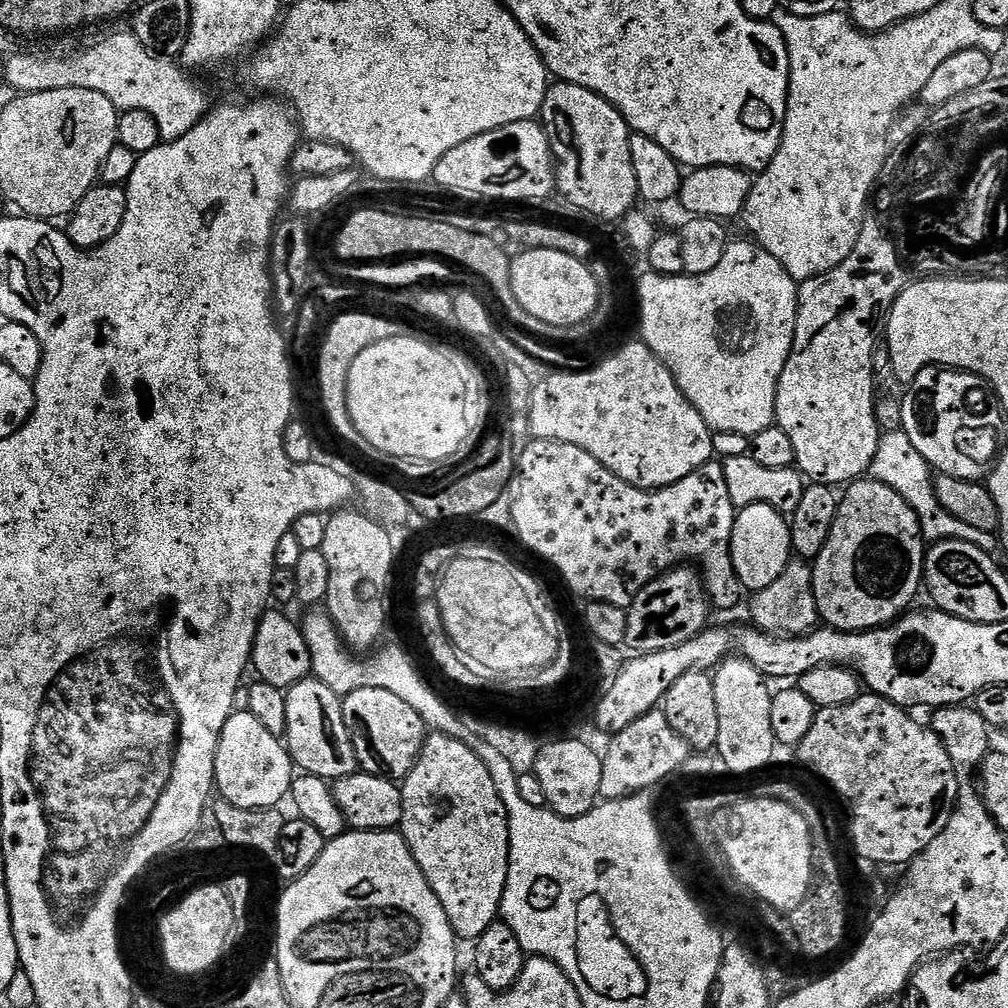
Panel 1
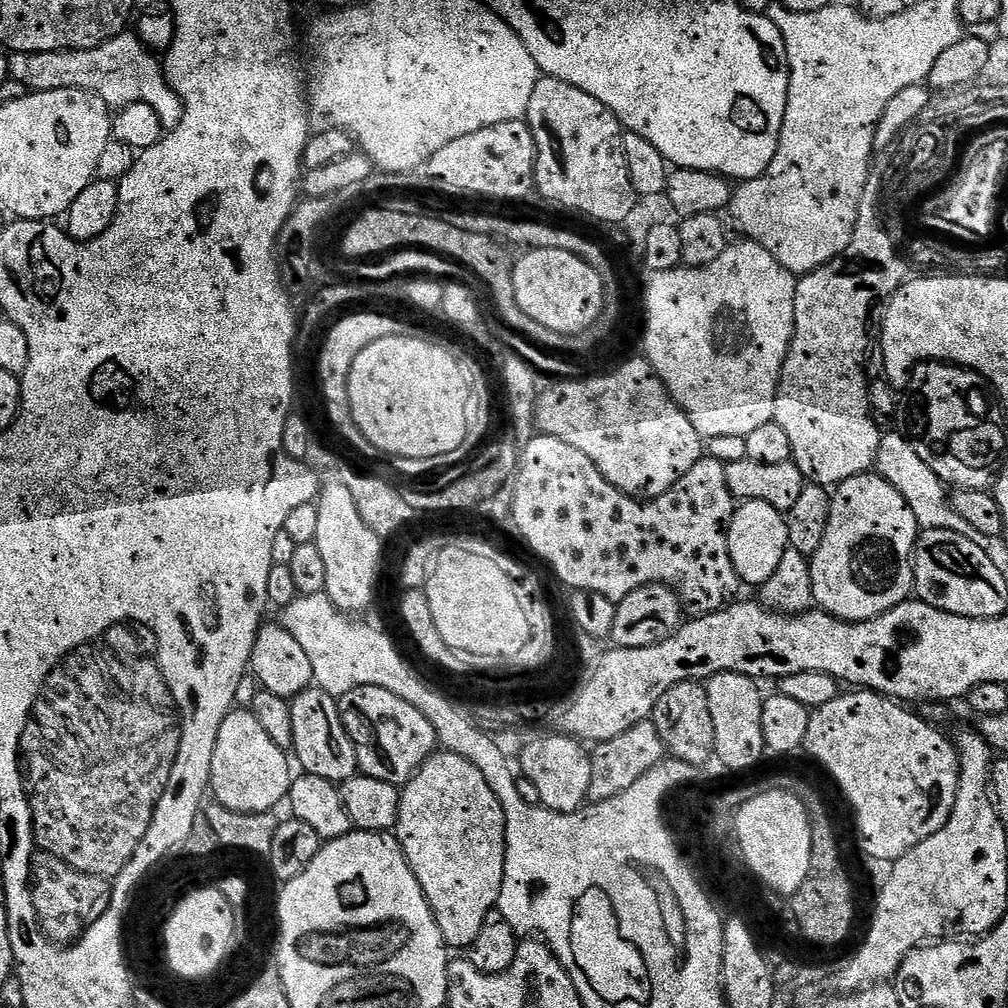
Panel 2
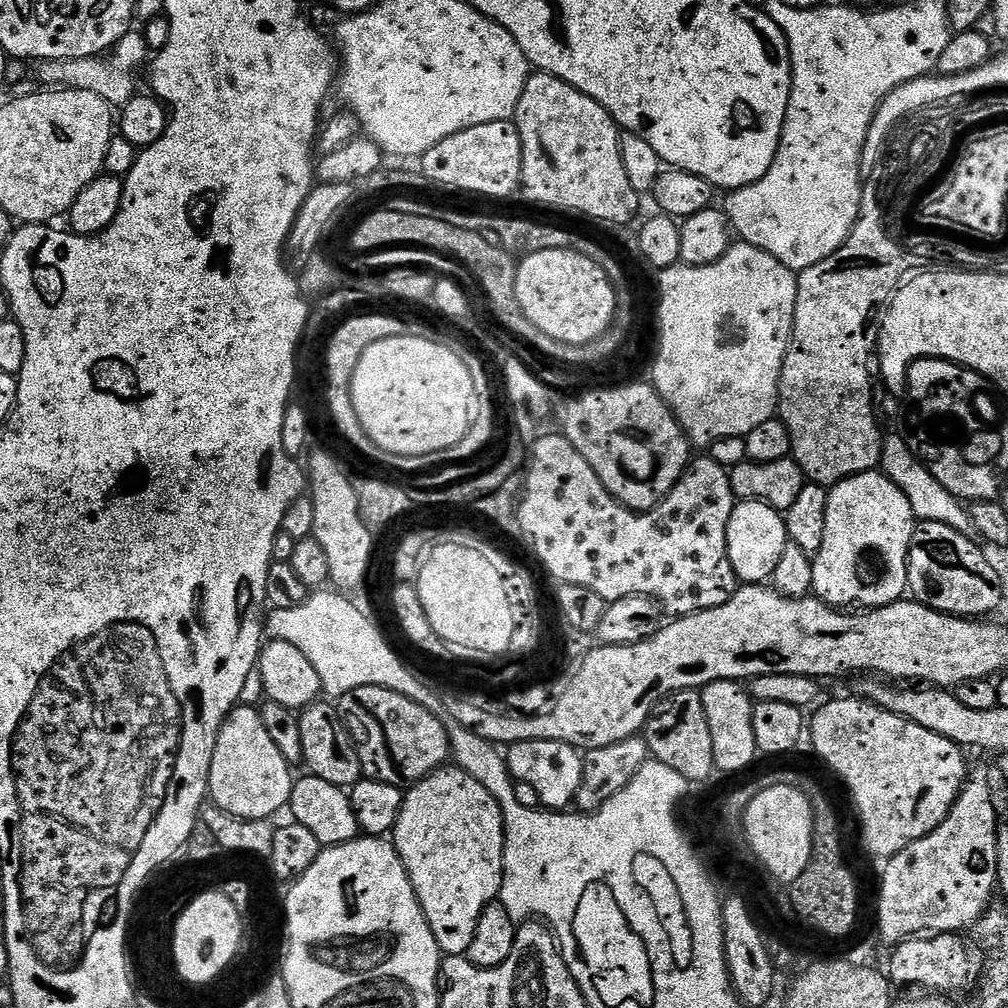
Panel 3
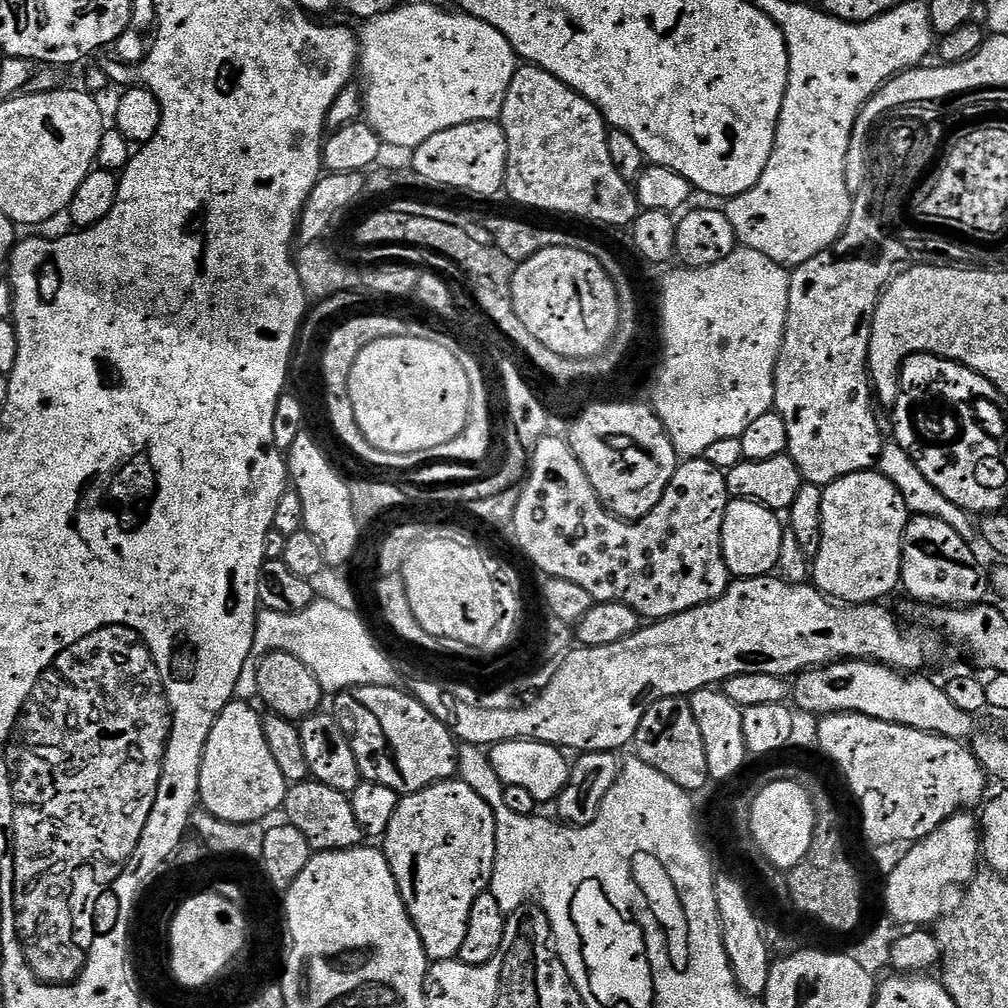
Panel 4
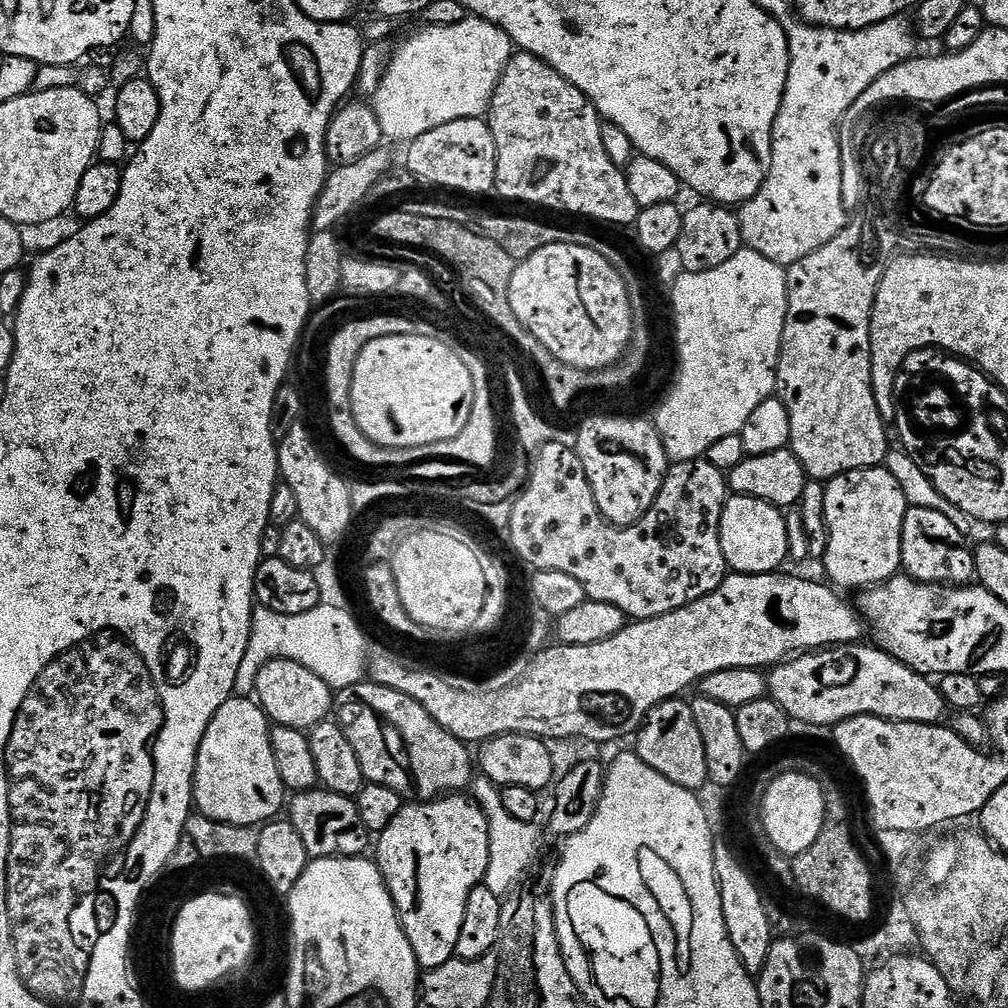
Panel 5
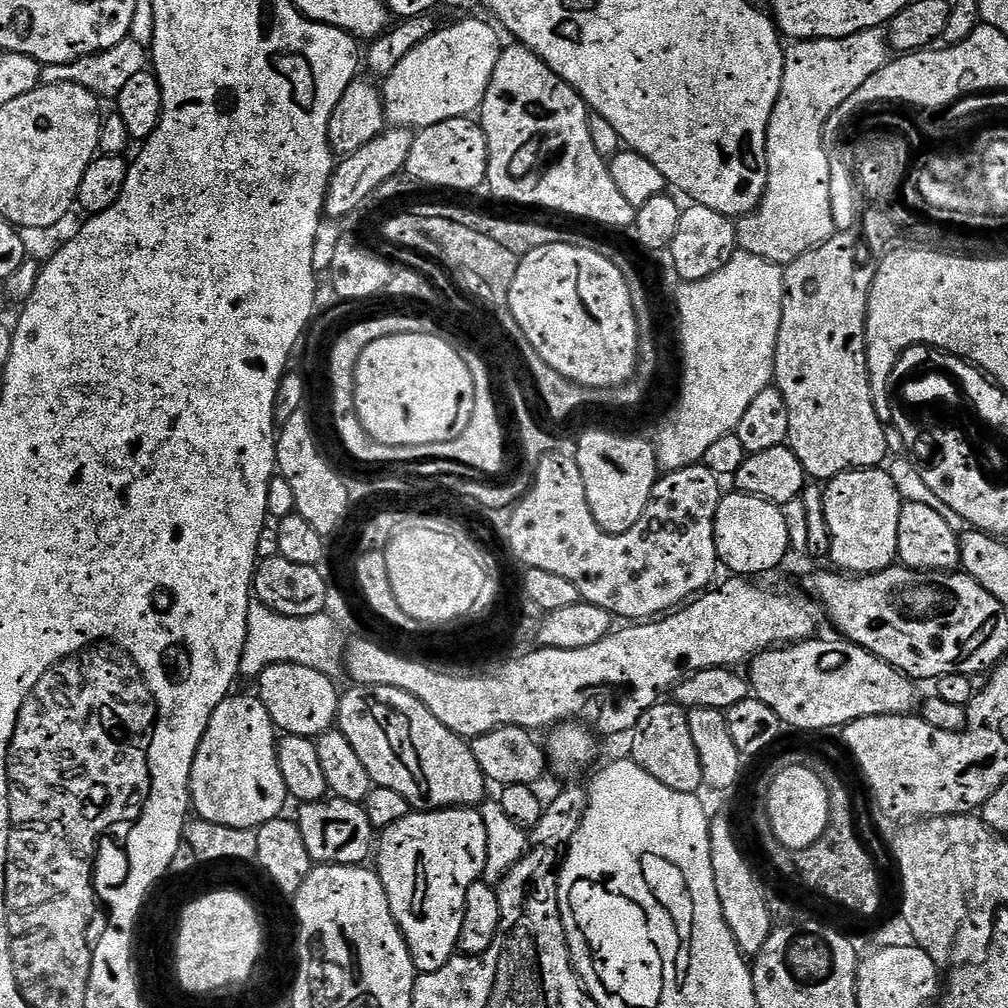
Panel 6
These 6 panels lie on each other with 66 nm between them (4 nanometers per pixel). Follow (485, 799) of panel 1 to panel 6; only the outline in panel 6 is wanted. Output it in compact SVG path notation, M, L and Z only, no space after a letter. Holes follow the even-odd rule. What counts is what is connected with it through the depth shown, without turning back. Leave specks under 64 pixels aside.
M439 808L437 812L412 810L409 811L406 818L394 822L394 826L383 829L379 833L378 847L374 852L374 861L376 860L374 871L380 877L382 886L385 887L386 898L389 899L392 917L396 919L396 925L400 928L400 933L404 935L404 941L410 950L410 958L414 962L417 973L442 970L442 966L446 966L446 962L450 962L452 957L457 955L460 946L460 935L462 934L462 918L466 914L466 890L470 890L473 882L483 877L486 858L486 825L482 814L476 808Z

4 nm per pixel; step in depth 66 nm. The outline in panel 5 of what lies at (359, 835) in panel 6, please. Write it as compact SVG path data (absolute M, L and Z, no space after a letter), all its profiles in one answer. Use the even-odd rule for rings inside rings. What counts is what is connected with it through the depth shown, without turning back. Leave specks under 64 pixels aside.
M315 788L299 792L292 799L288 806L288 819L301 835L311 859L326 856L361 856L366 852L367 846L369 849L372 842L371 833L362 822L362 816L351 797L334 794L325 788Z

